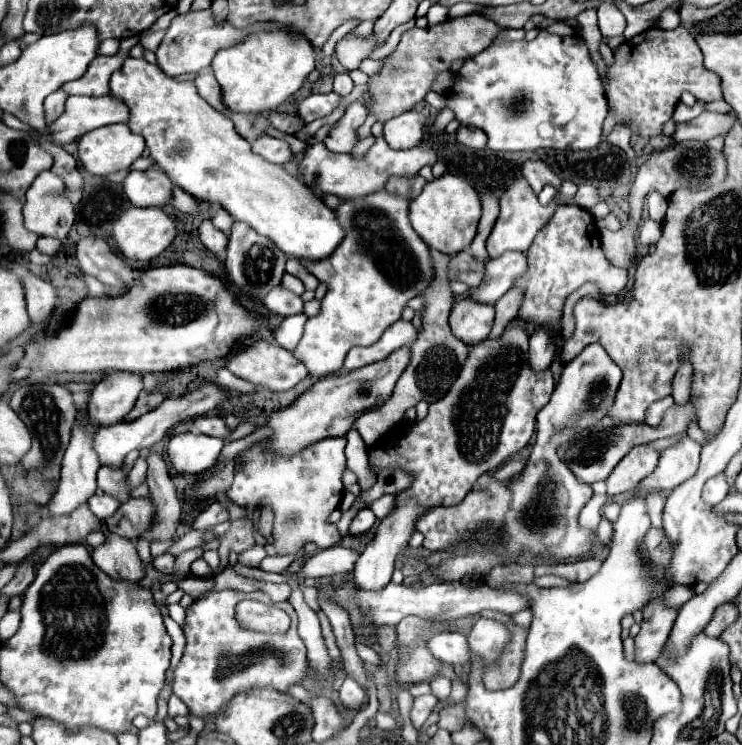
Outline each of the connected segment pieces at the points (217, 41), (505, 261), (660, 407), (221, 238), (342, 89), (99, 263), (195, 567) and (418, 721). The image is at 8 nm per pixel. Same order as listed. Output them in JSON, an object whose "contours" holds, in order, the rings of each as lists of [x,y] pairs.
{"contours":[[[[203,9],[203,11],[191,11],[185,15],[177,15],[173,19],[173,23],[169,25],[159,49],[155,51],[157,55],[157,63],[163,69],[165,75],[169,77],[177,77],[183,73],[199,73],[201,69],[207,69],[211,65],[211,59],[215,57],[215,53],[223,47],[231,47],[239,41],[243,41],[249,33],[257,33],[269,27],[275,27],[277,23],[253,23],[247,29],[235,29],[229,23],[225,25],[217,25],[211,17],[211,9]]],[[[503,253],[499,259],[489,259],[485,265],[485,277],[479,287],[471,291],[471,299],[493,305],[513,285],[513,281],[527,271],[527,259],[523,253]]],[[[665,397],[665,399],[659,399],[659,401],[651,403],[649,409],[647,409],[647,413],[645,413],[645,423],[649,423],[649,425],[659,425],[661,419],[663,419],[663,415],[665,415],[673,405],[675,405],[675,403],[673,403],[673,397]]],[[[203,221],[199,225],[199,237],[203,241],[203,245],[215,253],[215,255],[225,255],[227,249],[227,235],[223,235],[219,229],[213,227],[211,221]]],[[[347,73],[335,75],[335,79],[333,79],[333,91],[335,91],[337,95],[345,97],[345,95],[351,93],[351,89],[353,89],[353,81],[351,81],[351,77],[349,77]]],[[[81,237],[75,245],[75,257],[83,273],[89,273],[103,285],[109,285],[113,293],[125,293],[139,283],[139,271],[127,267],[129,263],[111,253],[109,245],[99,237]]],[[[197,559],[197,561],[193,561],[193,565],[191,565],[191,575],[201,577],[201,579],[207,579],[207,577],[213,575],[213,569],[205,563],[205,559]]],[[[421,695],[421,697],[413,699],[413,707],[409,711],[409,719],[411,719],[415,729],[419,729],[427,721],[427,717],[431,715],[435,703],[437,703],[435,695]]]]}

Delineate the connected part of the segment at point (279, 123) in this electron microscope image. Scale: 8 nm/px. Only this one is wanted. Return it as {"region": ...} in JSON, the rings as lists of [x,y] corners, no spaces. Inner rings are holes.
{"region":[[[271,111],[269,121],[273,123],[275,129],[285,131],[285,133],[297,133],[305,127],[305,123],[297,115],[287,115],[287,113],[279,113],[279,111]]]}

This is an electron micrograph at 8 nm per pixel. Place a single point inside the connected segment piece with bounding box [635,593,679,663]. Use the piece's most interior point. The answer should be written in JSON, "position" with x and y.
{"position":[658,619]}

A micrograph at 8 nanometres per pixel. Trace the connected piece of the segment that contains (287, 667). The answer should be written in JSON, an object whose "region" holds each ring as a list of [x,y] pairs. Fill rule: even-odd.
{"region":[[[221,591],[195,601],[187,609],[185,623],[181,625],[187,645],[179,667],[175,669],[173,693],[185,701],[191,715],[215,715],[235,695],[251,689],[271,687],[287,693],[289,687],[299,685],[307,675],[309,665],[305,657],[305,645],[297,635],[297,615],[293,607],[287,601],[275,603],[275,607],[283,609],[291,617],[291,627],[285,633],[247,631],[247,627],[239,627],[235,619],[235,607],[243,599],[265,599],[273,603],[263,591]]]}

